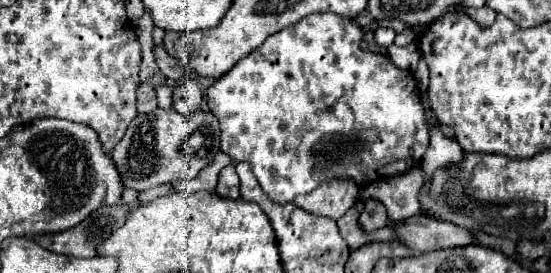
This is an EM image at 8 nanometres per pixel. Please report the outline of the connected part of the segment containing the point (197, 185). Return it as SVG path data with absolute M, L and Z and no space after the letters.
M216 155L214 161L204 167L196 179L186 181L186 179L176 179L172 181L172 191L186 191L186 193L194 193L194 191L214 191L216 183L218 183L218 173L220 169L224 169L226 165L230 165L232 159L228 155Z

